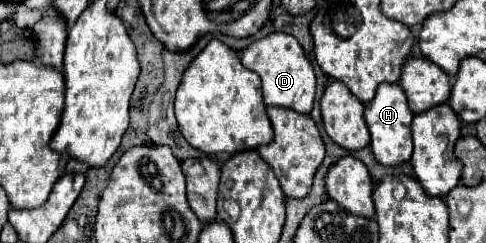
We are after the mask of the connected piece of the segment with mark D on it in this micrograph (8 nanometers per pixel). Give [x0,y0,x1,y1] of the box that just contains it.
[241,32,315,114]

